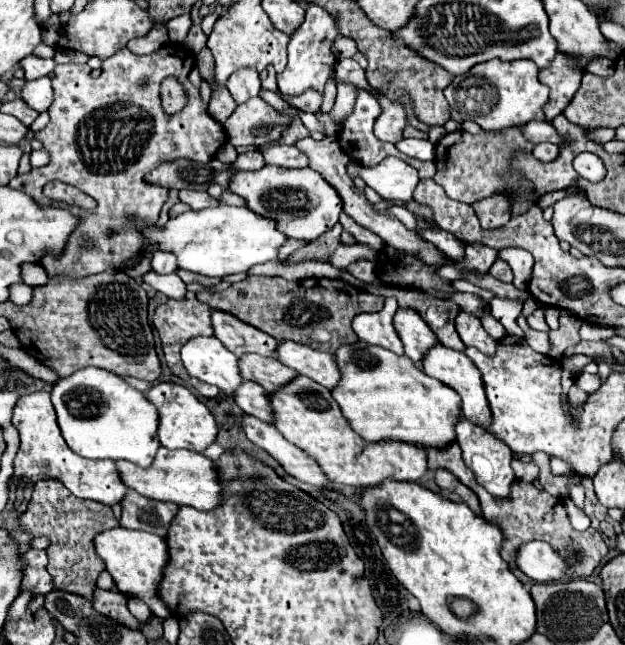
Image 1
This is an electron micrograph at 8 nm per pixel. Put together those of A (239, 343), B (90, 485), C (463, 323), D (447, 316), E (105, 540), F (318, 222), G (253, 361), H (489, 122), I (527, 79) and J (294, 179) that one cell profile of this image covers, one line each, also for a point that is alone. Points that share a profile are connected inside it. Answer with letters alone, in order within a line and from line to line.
A
B
C
D
E
F J
G
H I

